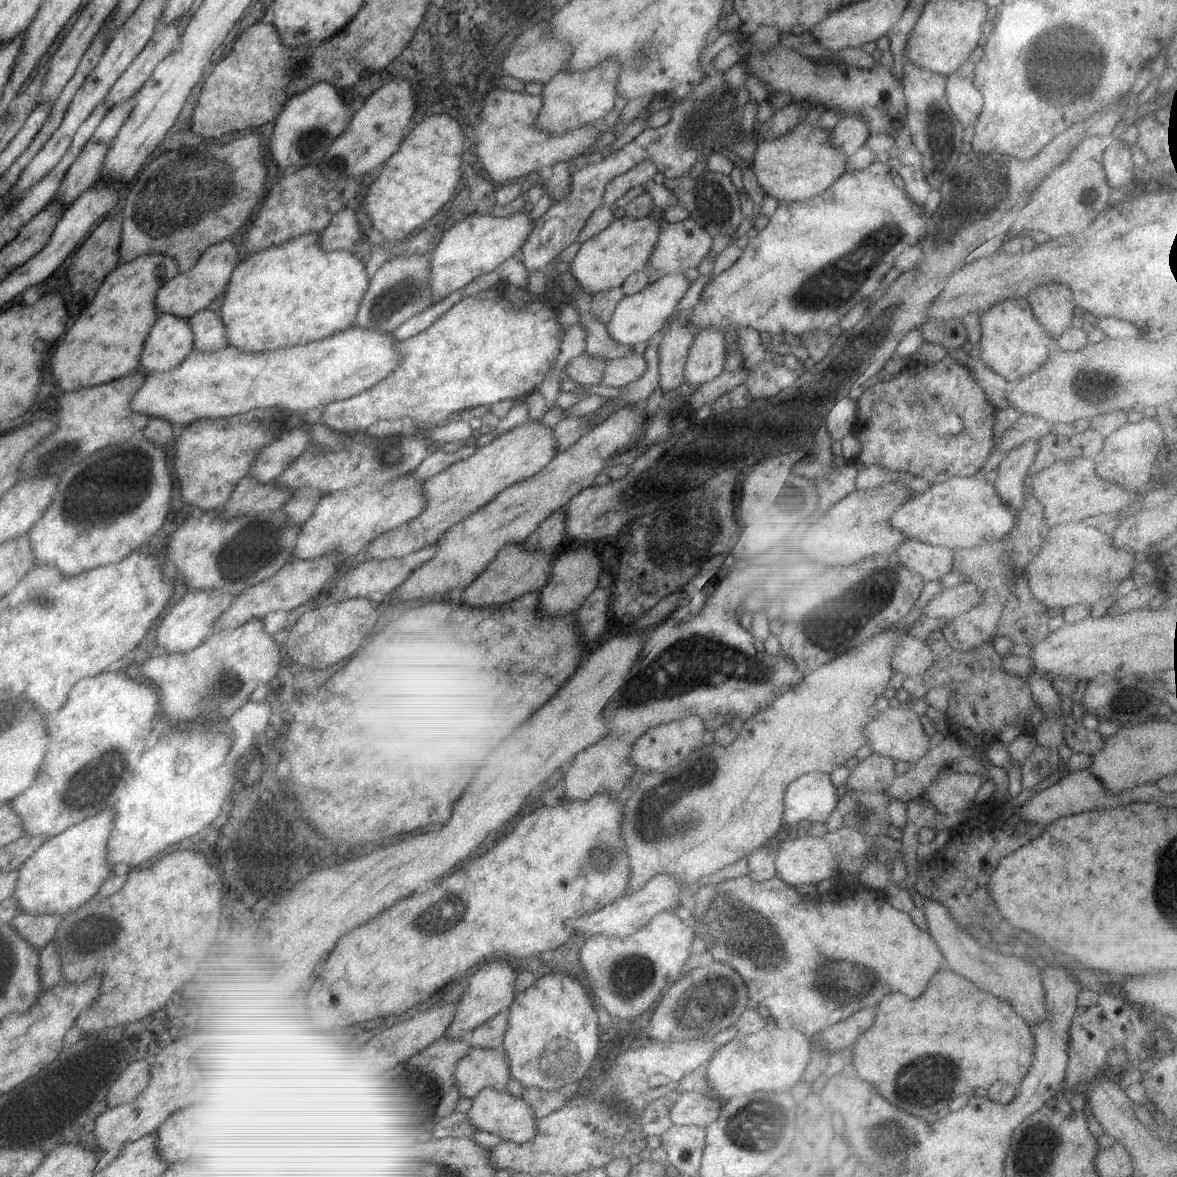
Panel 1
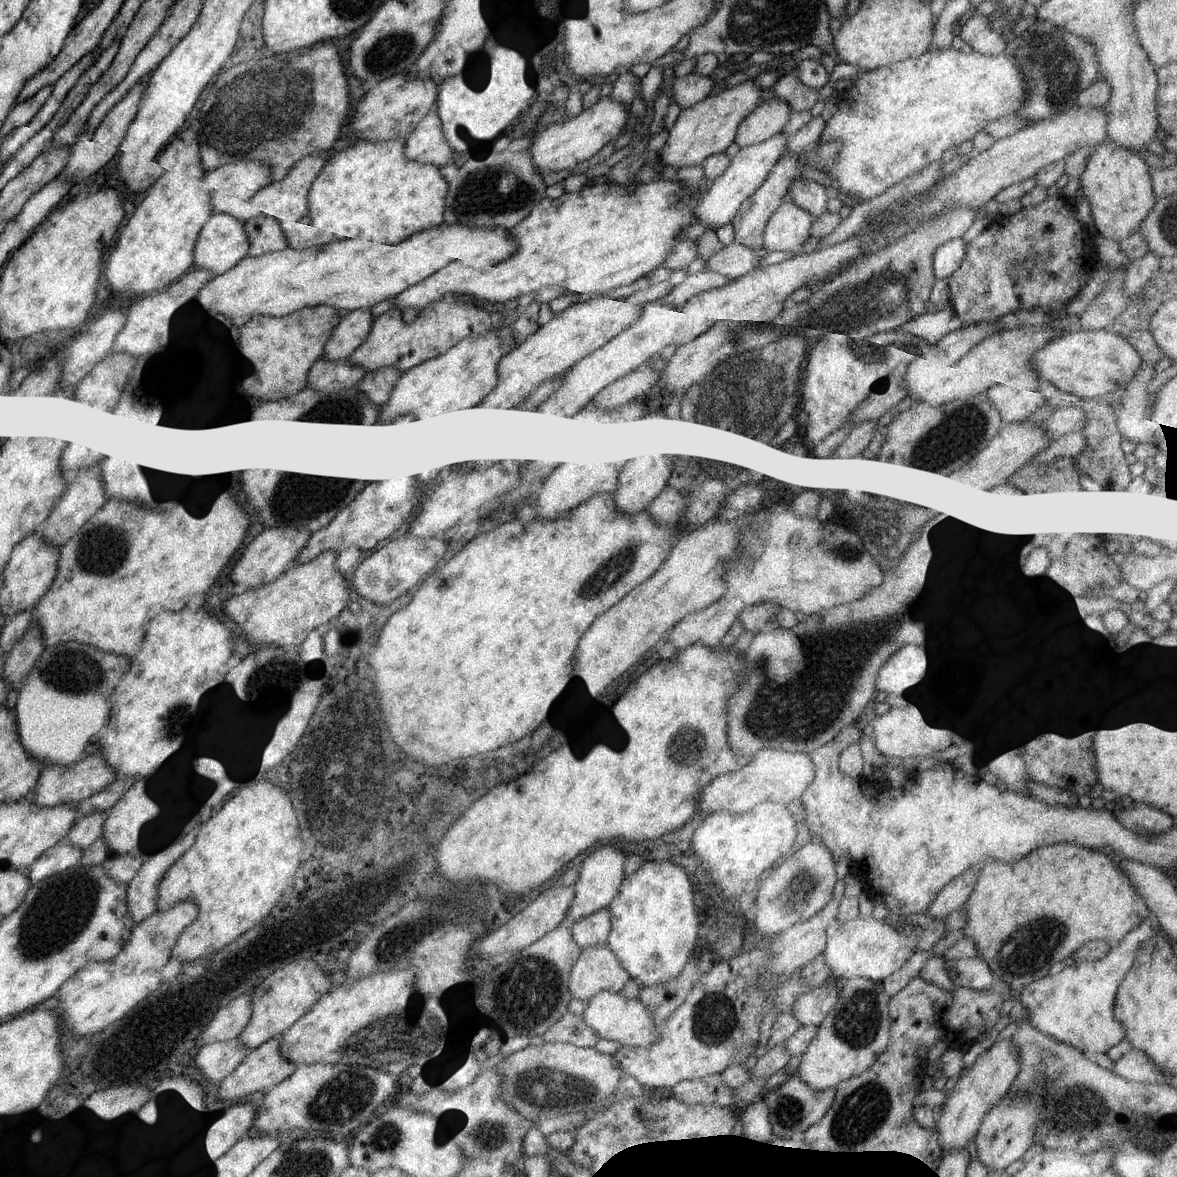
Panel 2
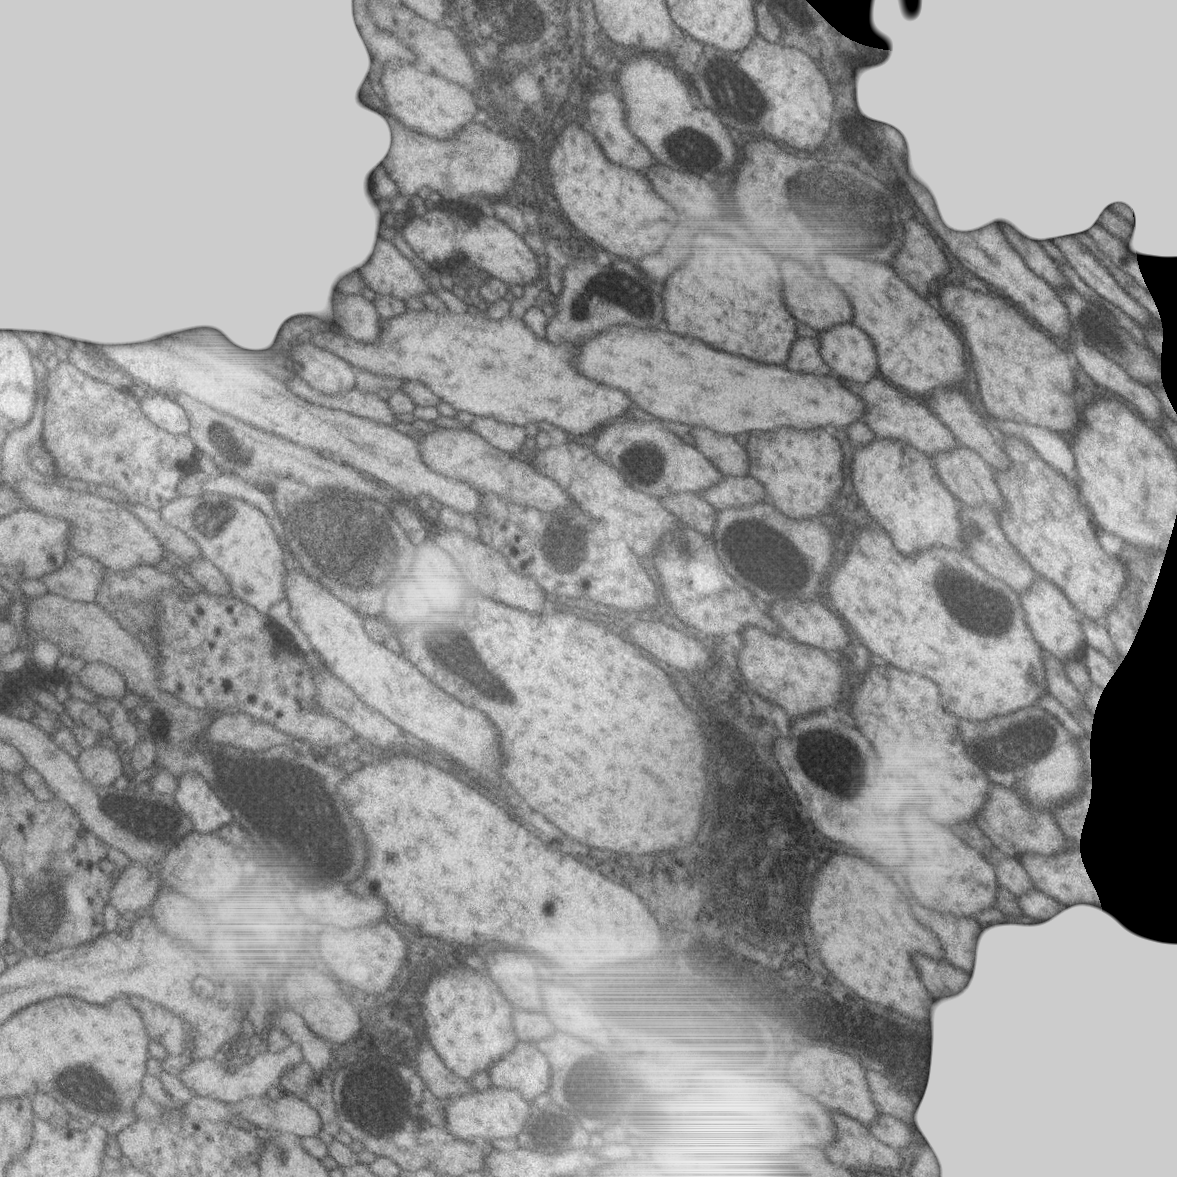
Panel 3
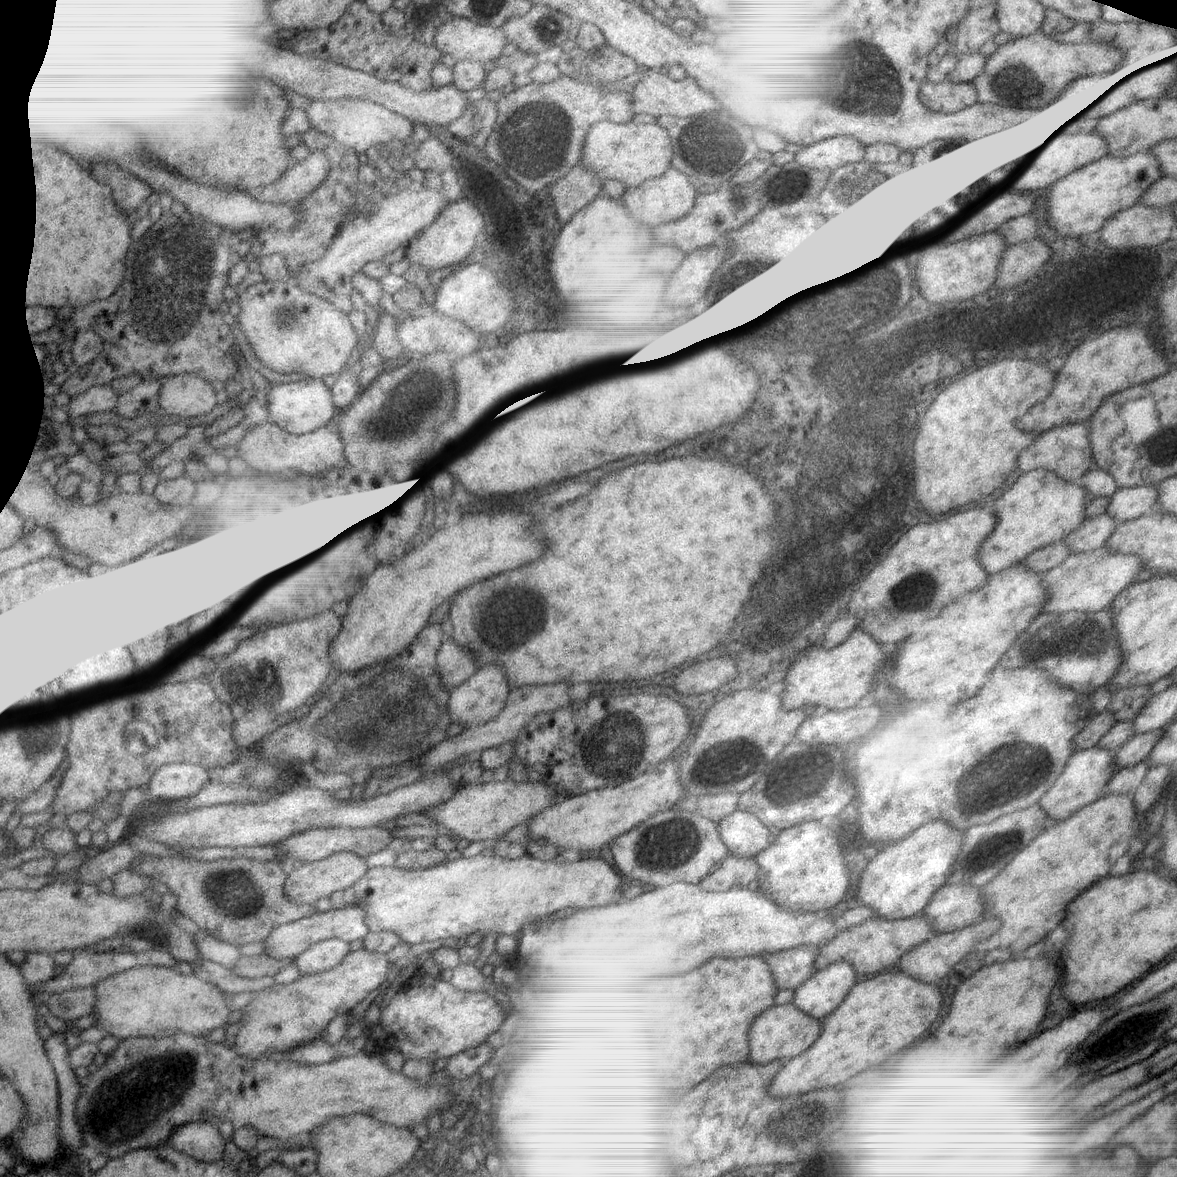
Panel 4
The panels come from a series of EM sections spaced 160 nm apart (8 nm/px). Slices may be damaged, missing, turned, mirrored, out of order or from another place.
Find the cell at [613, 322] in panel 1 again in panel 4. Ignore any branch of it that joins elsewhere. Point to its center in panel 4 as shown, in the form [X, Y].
[289, 941]

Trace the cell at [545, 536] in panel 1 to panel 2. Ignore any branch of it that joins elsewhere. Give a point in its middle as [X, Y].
[634, 386]

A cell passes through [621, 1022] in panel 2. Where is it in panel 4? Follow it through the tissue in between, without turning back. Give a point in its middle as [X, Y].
[631, 153]

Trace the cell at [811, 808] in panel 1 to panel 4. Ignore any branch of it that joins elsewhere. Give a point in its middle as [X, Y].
[298, 408]

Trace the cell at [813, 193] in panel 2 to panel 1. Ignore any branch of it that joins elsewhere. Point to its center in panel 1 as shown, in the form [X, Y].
[766, 373]

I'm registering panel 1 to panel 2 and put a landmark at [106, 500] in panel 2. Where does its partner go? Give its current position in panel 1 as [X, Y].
[57, 546]

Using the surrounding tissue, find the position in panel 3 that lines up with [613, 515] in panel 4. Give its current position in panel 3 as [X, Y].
[519, 763]

